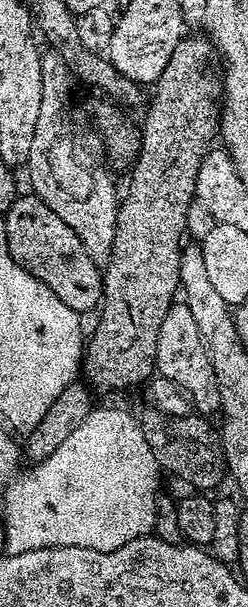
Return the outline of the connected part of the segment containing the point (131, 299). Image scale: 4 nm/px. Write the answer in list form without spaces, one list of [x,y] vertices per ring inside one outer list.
[[[184,37],[176,45],[172,57],[168,57],[168,65],[164,65],[162,71],[157,72],[156,80],[158,84],[154,87],[154,97],[150,101],[150,108],[146,111],[146,120],[140,123],[140,134],[142,137],[142,148],[138,151],[138,158],[132,168],[134,176],[130,179],[130,192],[124,195],[121,200],[116,225],[114,226],[114,237],[108,244],[110,250],[110,260],[104,263],[104,282],[102,284],[103,300],[100,304],[100,310],[97,312],[98,324],[94,327],[94,336],[89,336],[88,342],[84,347],[84,376],[85,382],[91,388],[97,387],[134,387],[137,383],[145,384],[147,380],[155,374],[156,371],[156,341],[160,333],[160,325],[164,325],[164,317],[168,317],[168,309],[175,302],[176,296],[180,291],[178,281],[178,270],[182,260],[181,250],[184,246],[182,234],[186,231],[186,218],[190,215],[190,202],[193,204],[196,199],[198,190],[198,176],[202,170],[202,159],[206,156],[207,151],[211,150],[212,143],[210,138],[217,136],[220,131],[220,111],[216,106],[216,99],[209,95],[201,83],[205,81],[206,75],[206,51],[190,37]]]

